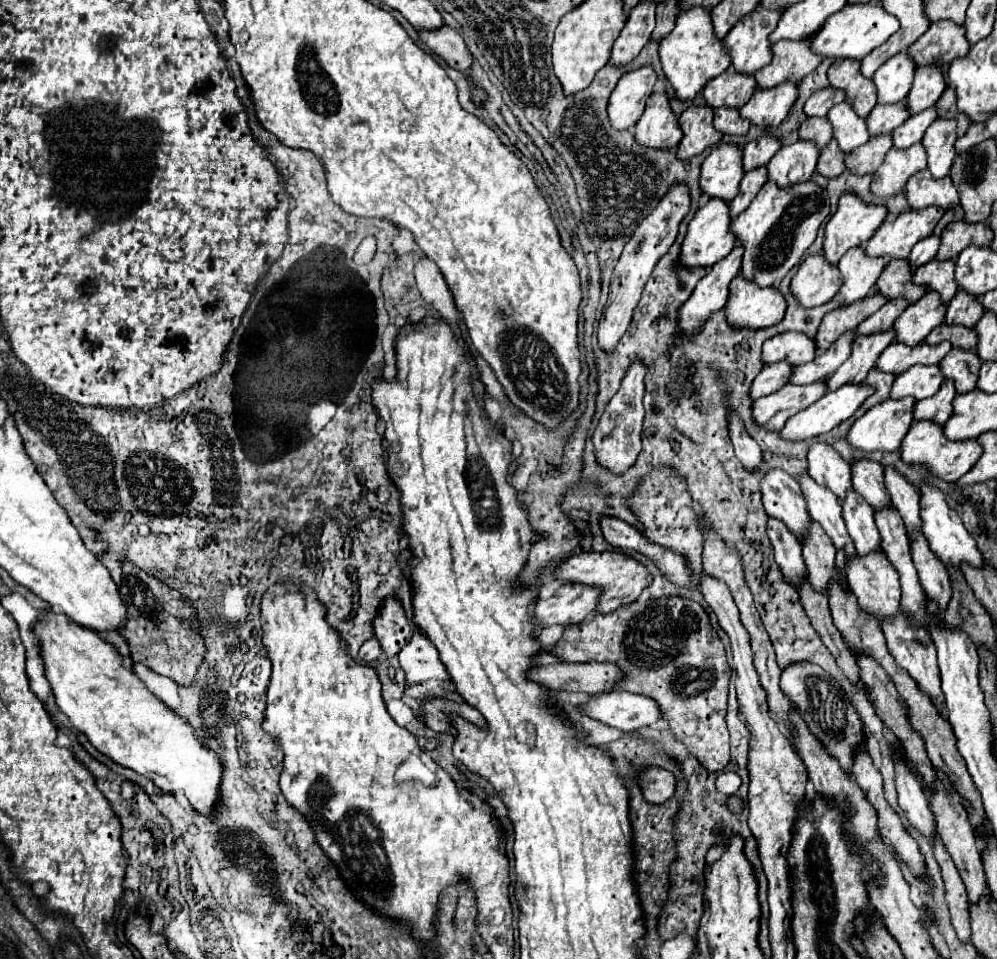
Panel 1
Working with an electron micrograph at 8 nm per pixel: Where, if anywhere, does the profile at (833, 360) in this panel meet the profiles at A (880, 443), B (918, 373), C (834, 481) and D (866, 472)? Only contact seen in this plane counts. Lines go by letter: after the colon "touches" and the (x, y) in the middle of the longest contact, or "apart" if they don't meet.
A: apart
B: apart
C: apart
D: apart

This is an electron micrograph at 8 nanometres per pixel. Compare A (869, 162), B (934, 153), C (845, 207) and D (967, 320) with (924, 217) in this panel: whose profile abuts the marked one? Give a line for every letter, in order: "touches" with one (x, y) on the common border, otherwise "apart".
A: apart
B: apart
C: touches (875, 231)
D: apart

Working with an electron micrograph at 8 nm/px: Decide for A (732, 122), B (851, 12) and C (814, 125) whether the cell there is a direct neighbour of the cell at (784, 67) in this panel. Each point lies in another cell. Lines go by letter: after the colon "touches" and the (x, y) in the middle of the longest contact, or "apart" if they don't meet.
A: apart
B: touches (814, 50)
C: apart

